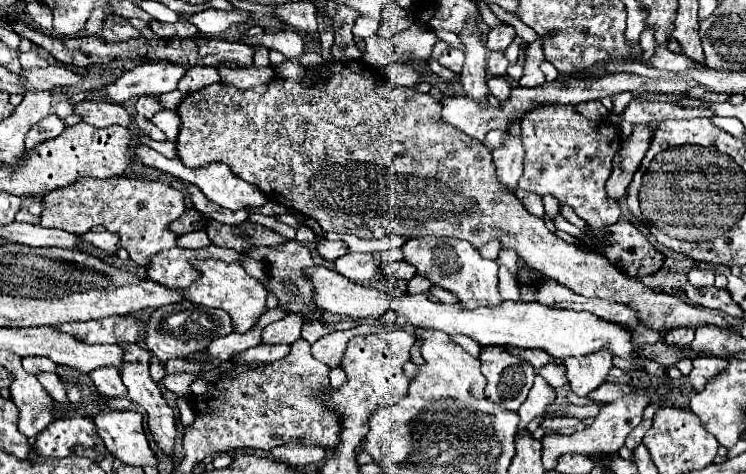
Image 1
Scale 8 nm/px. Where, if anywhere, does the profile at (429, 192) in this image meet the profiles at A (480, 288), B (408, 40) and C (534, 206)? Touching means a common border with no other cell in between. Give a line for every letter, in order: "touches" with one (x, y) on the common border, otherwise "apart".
A: touches (448, 236)
B: touches (370, 64)
C: touches (526, 208)

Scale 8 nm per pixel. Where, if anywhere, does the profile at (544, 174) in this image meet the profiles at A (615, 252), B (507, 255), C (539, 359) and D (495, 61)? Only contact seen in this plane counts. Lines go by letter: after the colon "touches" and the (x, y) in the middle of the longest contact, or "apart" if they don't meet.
A: touches (613, 224)
B: apart
C: apart
D: apart

